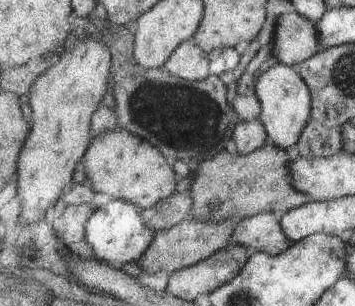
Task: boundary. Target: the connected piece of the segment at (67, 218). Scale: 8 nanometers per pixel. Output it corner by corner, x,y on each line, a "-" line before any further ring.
94,204
68,205
58,220
52,223
57,236
71,247
85,240
85,226
98,206

